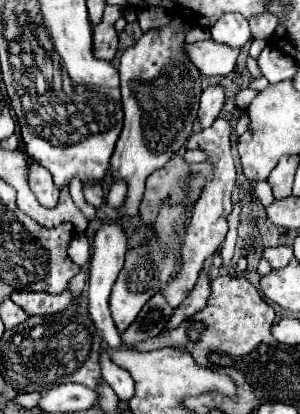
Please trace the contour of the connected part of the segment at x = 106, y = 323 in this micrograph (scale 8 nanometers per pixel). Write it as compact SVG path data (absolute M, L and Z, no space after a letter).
M117 221L105 223L95 233L93 243L91 243L91 259L89 259L89 293L87 293L89 313L91 313L91 319L93 319L95 327L101 331L101 335L105 337L105 341L111 349L121 347L121 337L119 337L117 327L113 325L111 311L109 311L109 295L111 295L111 287L113 287L121 267L123 267L125 251L127 251L127 235L125 235L125 229L123 229L121 223L117 223Z

